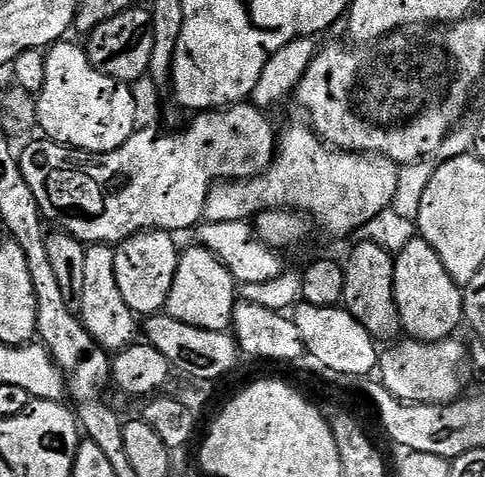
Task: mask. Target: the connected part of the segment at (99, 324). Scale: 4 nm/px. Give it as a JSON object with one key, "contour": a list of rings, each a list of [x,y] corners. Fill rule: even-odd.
{"contour":[[[92,243],[86,250],[85,281],[81,309],[77,314],[97,345],[101,345],[109,353],[124,351],[136,342],[141,327],[135,312],[129,309],[129,305],[125,305],[125,297],[121,297],[121,289],[117,286],[117,272],[113,269],[115,247],[105,243]]]}

